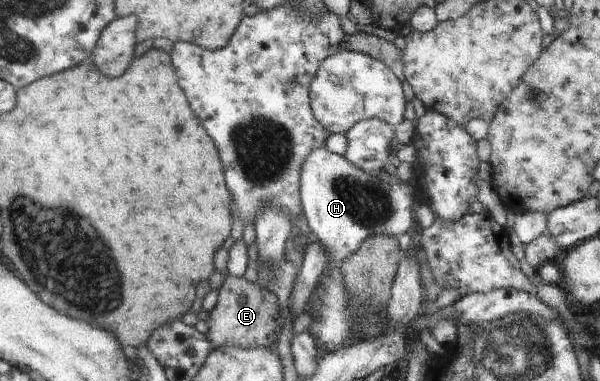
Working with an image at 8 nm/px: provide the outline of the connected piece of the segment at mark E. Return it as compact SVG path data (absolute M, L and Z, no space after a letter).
M227 274L225 280L217 289L218 299L214 308L202 314L206 323L206 337L214 348L220 346L234 346L239 348L257 348L257 347L272 347L277 341L276 329L278 329L278 317L280 317L280 309L275 293L264 287L260 283L250 282L244 276L236 277Z

